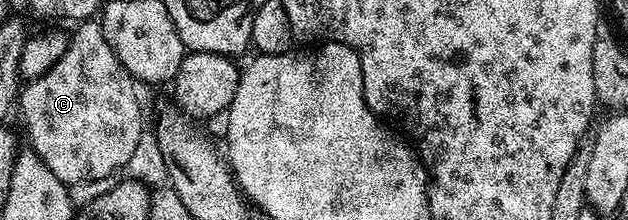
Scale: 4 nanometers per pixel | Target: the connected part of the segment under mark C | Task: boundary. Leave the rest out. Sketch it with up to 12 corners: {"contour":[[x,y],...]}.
{"contour":[[102,26],[20,90],[30,150],[62,183],[108,178],[145,132]]}

